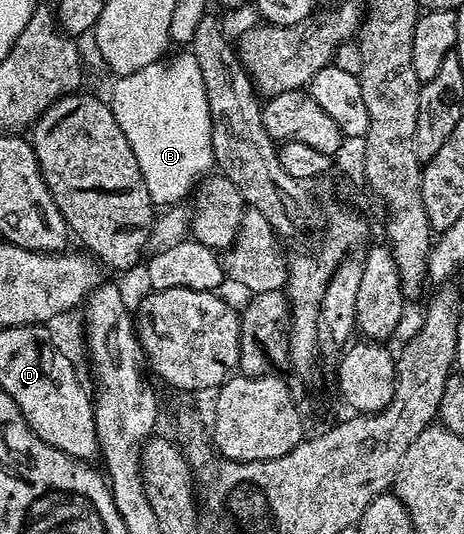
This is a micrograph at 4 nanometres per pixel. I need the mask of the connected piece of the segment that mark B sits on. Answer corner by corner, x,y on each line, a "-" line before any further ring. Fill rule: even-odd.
188,52
172,55
118,78
110,96
111,110
135,153
149,198
158,208
169,208
185,201
214,164
211,116
198,59

